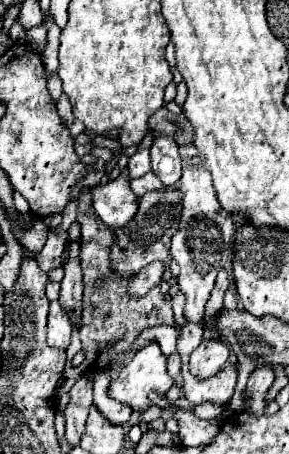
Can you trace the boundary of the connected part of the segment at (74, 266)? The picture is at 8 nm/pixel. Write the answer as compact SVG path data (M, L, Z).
M70 242L68 250L68 260L64 264L64 280L62 280L62 290L60 290L60 306L62 312L68 316L68 320L80 328L82 320L82 292L84 292L84 282L82 282L82 268L80 268L80 242Z

